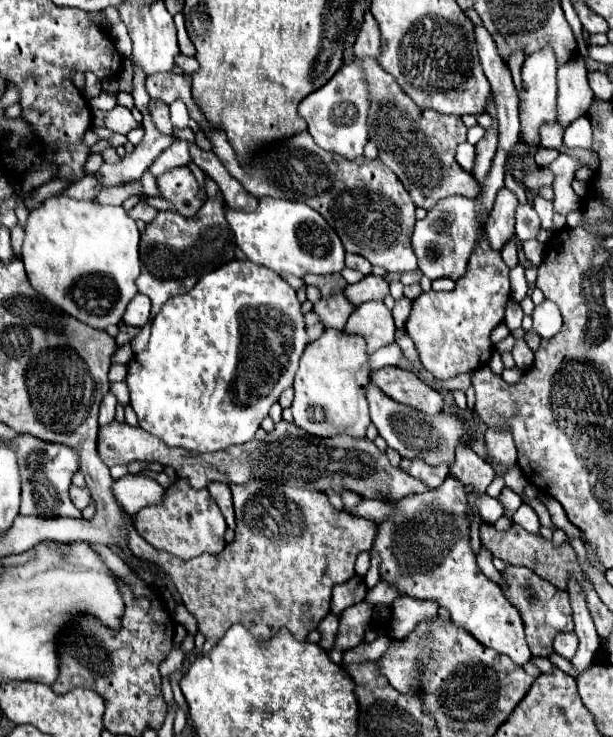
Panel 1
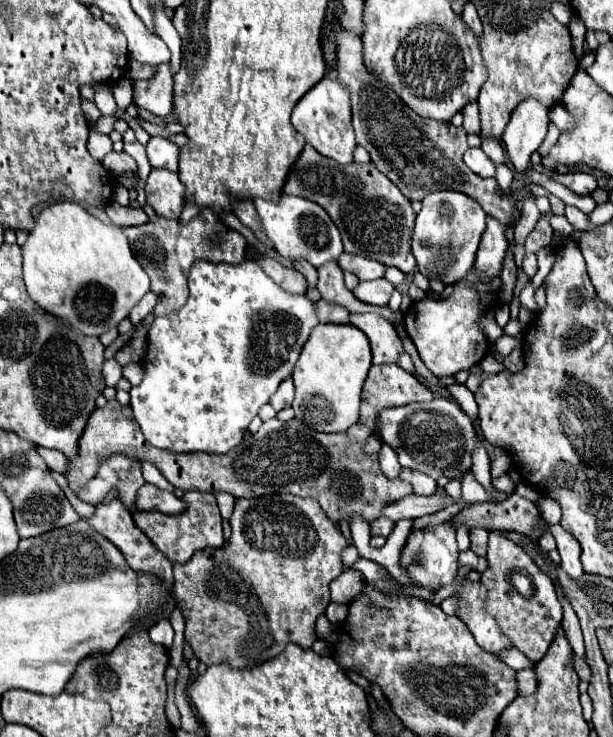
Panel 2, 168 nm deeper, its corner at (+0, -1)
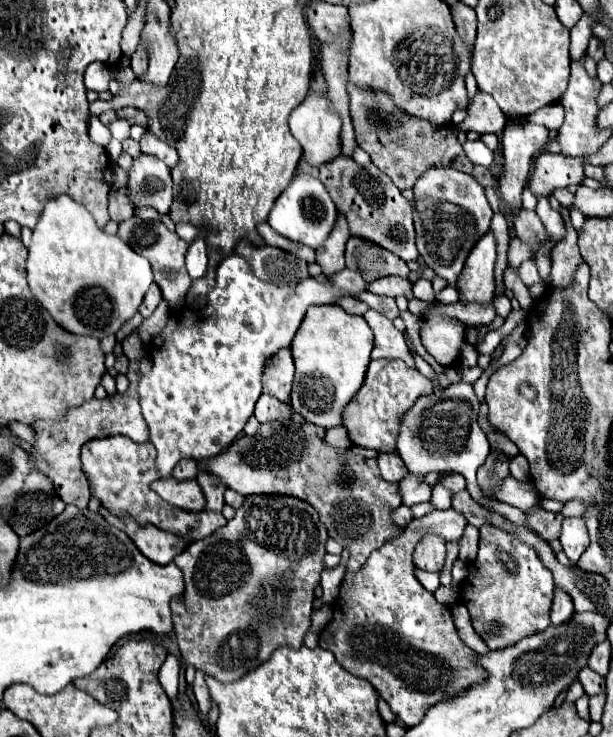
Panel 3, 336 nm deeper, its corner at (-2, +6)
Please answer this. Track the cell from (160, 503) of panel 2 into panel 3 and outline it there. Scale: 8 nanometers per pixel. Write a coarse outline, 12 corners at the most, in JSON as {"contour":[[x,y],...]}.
{"contour":[[156,480],[150,488],[170,506],[198,512],[204,494],[196,480]]}

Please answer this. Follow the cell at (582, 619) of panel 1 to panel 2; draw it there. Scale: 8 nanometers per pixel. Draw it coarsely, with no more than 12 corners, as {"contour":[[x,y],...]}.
{"contour":[[552,525],[560,565],[572,579],[584,573],[580,543],[562,525]]}

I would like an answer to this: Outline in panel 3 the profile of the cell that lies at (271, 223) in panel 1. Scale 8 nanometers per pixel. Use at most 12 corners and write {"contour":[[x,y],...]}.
{"contour":[[296,176],[268,224],[316,250],[338,216],[320,180]]}

